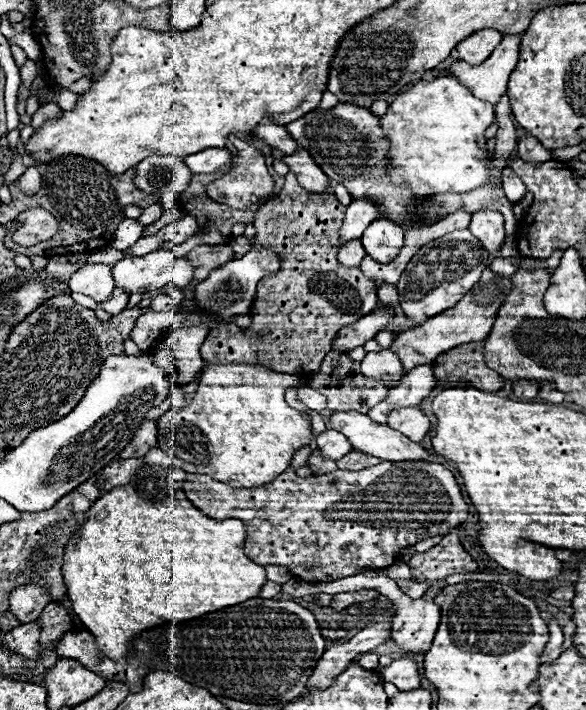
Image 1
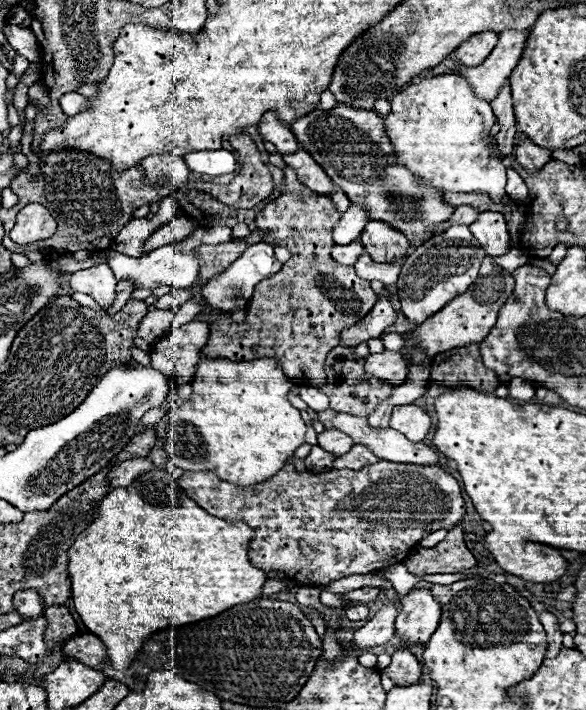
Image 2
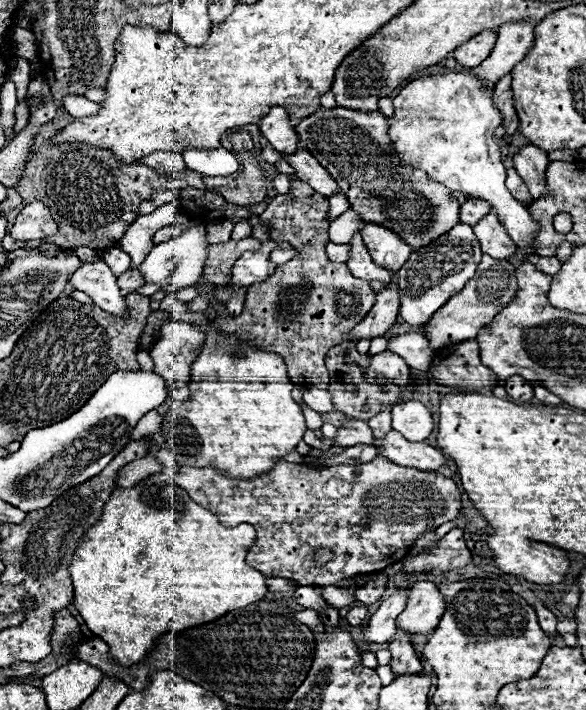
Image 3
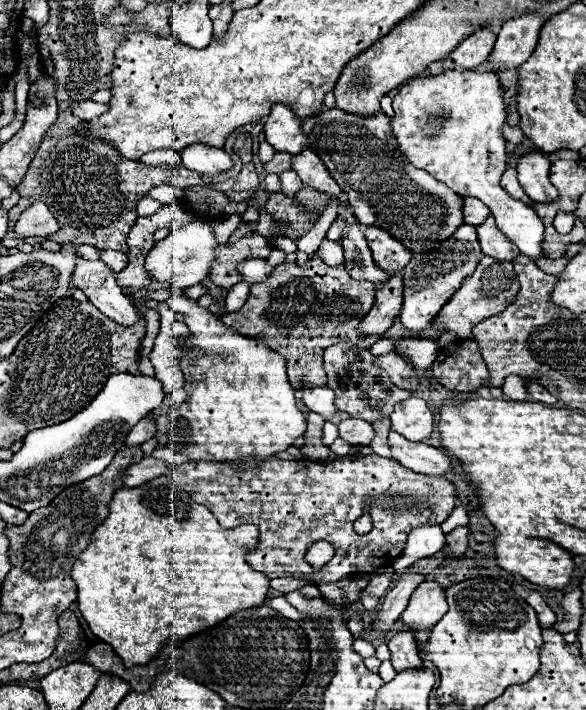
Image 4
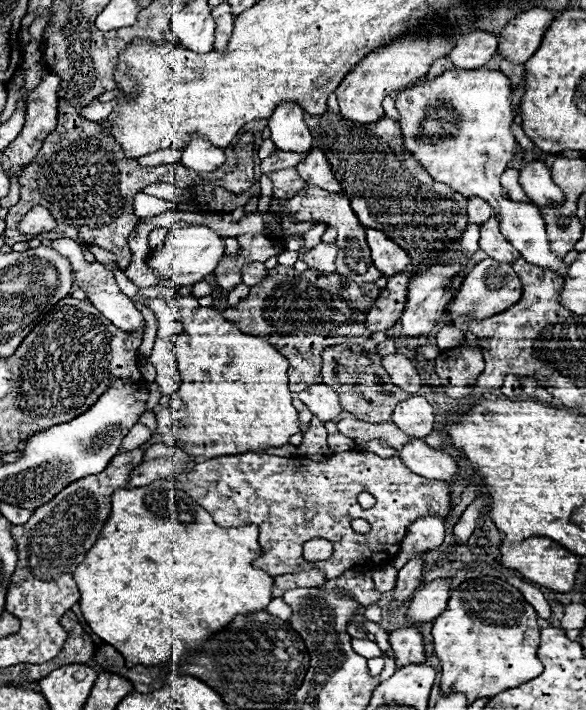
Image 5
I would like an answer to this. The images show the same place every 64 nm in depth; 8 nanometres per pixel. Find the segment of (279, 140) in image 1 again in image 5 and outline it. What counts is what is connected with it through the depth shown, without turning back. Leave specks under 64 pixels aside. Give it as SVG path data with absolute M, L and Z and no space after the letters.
M282 102L268 118L272 142L284 152L308 152L312 134L304 122L304 110L292 102Z

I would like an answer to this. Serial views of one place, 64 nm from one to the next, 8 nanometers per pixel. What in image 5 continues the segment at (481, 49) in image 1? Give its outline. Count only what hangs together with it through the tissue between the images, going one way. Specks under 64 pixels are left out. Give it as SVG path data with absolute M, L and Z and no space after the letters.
M470 32L468 36L460 36L456 46L450 50L448 58L460 70L476 70L492 60L496 48L496 36L488 36L488 32Z

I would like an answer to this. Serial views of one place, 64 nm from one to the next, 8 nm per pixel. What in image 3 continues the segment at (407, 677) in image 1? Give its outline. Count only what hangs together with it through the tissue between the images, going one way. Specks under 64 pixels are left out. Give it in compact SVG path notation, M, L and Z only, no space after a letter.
M404 636L402 640L394 640L388 644L390 652L392 652L392 672L396 676L402 676L404 672L422 672L422 664L412 648L412 642L408 640L408 636Z

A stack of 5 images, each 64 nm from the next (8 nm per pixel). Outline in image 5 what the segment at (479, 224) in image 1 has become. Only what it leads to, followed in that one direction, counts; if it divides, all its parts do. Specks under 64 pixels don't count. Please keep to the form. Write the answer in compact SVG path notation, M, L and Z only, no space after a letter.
M490 218L480 226L480 248L498 262L514 262L520 258L520 252L500 234L496 218Z

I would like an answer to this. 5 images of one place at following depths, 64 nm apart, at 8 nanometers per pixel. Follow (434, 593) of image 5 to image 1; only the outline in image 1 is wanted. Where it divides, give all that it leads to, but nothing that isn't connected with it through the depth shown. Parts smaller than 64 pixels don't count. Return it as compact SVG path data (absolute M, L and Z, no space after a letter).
M362 572L362 574L356 574L356 576L346 576L344 580L334 580L334 582L326 582L326 584L302 584L302 582L288 582L282 586L284 592L292 594L292 596L306 596L306 594L320 594L320 592L326 592L326 594L340 594L340 592L354 592L354 590L360 590L360 588L374 588L378 590L380 594L392 598L394 602L394 620L392 620L392 640L408 654L420 654L420 652L426 652L432 644L432 636L436 634L436 628L438 628L438 622L440 622L440 606L434 604L432 600L428 600L426 596L420 596L420 598L410 598L406 596L394 580L390 580L388 576L384 576L382 572Z

